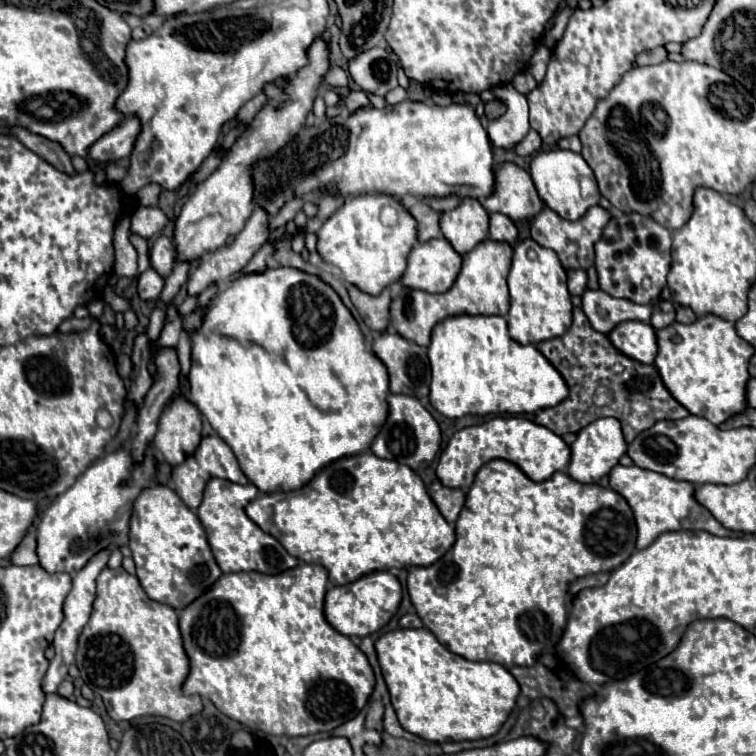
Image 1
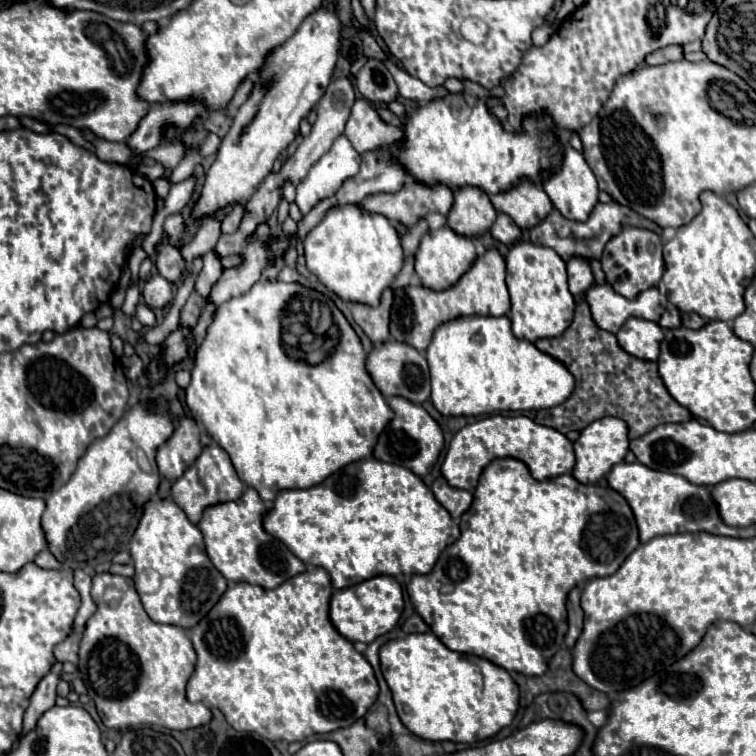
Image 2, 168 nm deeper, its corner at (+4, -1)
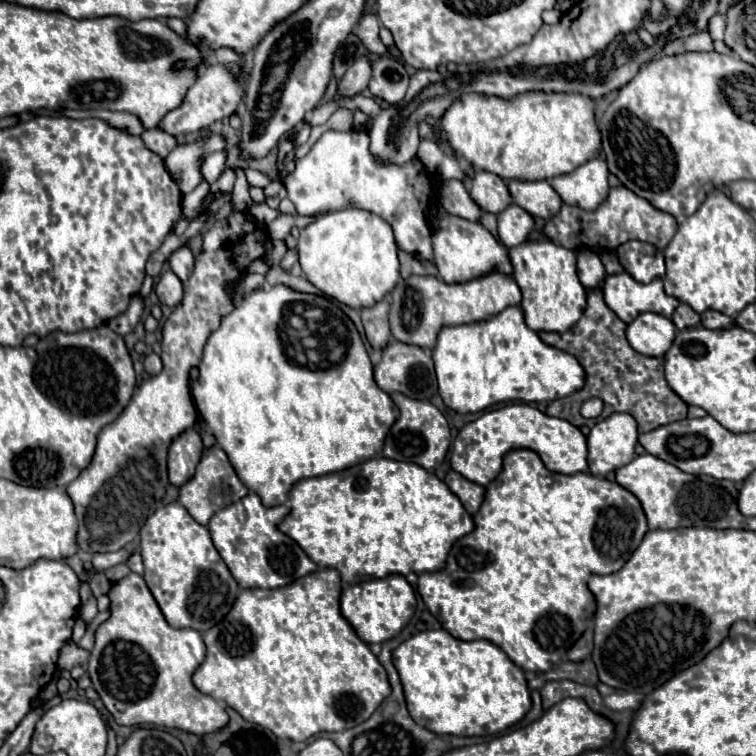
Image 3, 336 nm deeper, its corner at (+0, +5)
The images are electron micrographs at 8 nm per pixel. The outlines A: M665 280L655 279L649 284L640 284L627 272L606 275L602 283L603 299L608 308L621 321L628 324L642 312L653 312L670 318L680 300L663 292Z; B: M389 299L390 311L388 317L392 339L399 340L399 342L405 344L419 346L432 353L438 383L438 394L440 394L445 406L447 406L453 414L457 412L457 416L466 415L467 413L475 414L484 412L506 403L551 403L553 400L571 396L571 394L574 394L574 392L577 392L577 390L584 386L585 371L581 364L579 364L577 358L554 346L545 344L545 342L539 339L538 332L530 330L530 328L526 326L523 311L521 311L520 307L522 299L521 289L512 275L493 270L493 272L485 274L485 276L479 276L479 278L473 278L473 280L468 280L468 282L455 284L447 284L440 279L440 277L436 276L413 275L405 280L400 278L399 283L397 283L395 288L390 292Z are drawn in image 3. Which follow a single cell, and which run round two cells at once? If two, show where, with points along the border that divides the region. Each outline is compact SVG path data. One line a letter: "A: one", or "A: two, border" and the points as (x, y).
A: one
B: two, border (519, 305), (508, 305), (486, 319), (445, 325), (436, 334), (431, 351)

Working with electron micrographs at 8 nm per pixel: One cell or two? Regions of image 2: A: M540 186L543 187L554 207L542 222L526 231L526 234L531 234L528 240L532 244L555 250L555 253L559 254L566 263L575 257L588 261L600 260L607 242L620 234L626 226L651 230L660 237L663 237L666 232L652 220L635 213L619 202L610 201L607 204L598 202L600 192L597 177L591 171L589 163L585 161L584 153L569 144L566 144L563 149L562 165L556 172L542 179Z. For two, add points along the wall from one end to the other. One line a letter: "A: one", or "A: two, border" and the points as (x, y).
A: two, border (598, 202), (583, 221), (568, 219), (554, 206)

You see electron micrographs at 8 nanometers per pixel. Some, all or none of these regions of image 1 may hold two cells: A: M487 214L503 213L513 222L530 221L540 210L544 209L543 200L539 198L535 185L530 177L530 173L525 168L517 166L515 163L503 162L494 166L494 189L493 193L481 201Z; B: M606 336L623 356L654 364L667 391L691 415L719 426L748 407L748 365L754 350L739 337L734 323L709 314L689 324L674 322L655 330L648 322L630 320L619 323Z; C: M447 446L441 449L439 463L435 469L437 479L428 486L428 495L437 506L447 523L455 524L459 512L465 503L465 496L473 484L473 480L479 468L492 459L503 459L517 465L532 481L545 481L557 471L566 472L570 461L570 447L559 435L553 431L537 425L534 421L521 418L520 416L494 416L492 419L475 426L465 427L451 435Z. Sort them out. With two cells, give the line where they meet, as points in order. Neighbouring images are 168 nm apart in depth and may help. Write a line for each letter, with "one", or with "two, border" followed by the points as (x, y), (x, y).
A: one
B: two, border (656, 330), (657, 350), (653, 360), (654, 363)
C: two, border (436, 479), (445, 486), (461, 488), (465, 492)

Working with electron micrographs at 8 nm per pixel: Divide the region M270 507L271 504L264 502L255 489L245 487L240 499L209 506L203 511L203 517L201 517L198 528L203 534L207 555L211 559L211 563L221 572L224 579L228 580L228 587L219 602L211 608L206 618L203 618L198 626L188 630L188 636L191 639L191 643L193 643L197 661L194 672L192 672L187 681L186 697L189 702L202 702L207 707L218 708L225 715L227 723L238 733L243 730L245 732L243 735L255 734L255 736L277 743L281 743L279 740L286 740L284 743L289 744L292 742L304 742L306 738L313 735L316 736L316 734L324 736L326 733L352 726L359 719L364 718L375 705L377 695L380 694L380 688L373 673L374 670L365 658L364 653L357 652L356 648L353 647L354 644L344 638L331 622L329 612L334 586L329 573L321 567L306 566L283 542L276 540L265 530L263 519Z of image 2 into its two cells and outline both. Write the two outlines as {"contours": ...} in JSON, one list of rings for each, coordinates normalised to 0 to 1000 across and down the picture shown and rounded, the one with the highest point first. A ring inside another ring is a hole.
{"contours":[[[[324,644],[317,660],[276,669],[269,676],[262,698],[269,706],[274,734],[302,771],[327,770],[351,779],[368,778],[407,753],[374,717],[351,701],[348,687],[357,671],[337,647]]],[[[407,750],[399,759],[393,759],[389,765],[384,765],[380,770],[368,778],[351,779],[345,775],[336,775],[327,770],[302,771],[298,786],[290,792],[290,796],[279,804],[278,811],[262,828],[257,828],[249,833],[249,841],[255,851],[259,862],[261,874],[257,889],[254,889],[246,906],[246,922],[250,929],[267,929],[274,935],[288,937],[298,946],[300,956],[310,967],[321,972],[337,971],[352,979],[372,983],[369,979],[378,979],[376,983],[402,981],[407,975],[418,971],[423,974],[443,966],[466,960],[475,951],[481,950],[487,940],[496,933],[499,919],[503,918],[499,897],[493,890],[495,886],[483,870],[481,864],[478,865],[470,860],[467,851],[455,844],[450,836],[443,832],[437,819],[437,794],[442,783],[442,775],[438,770],[435,758],[425,750]]]]}

